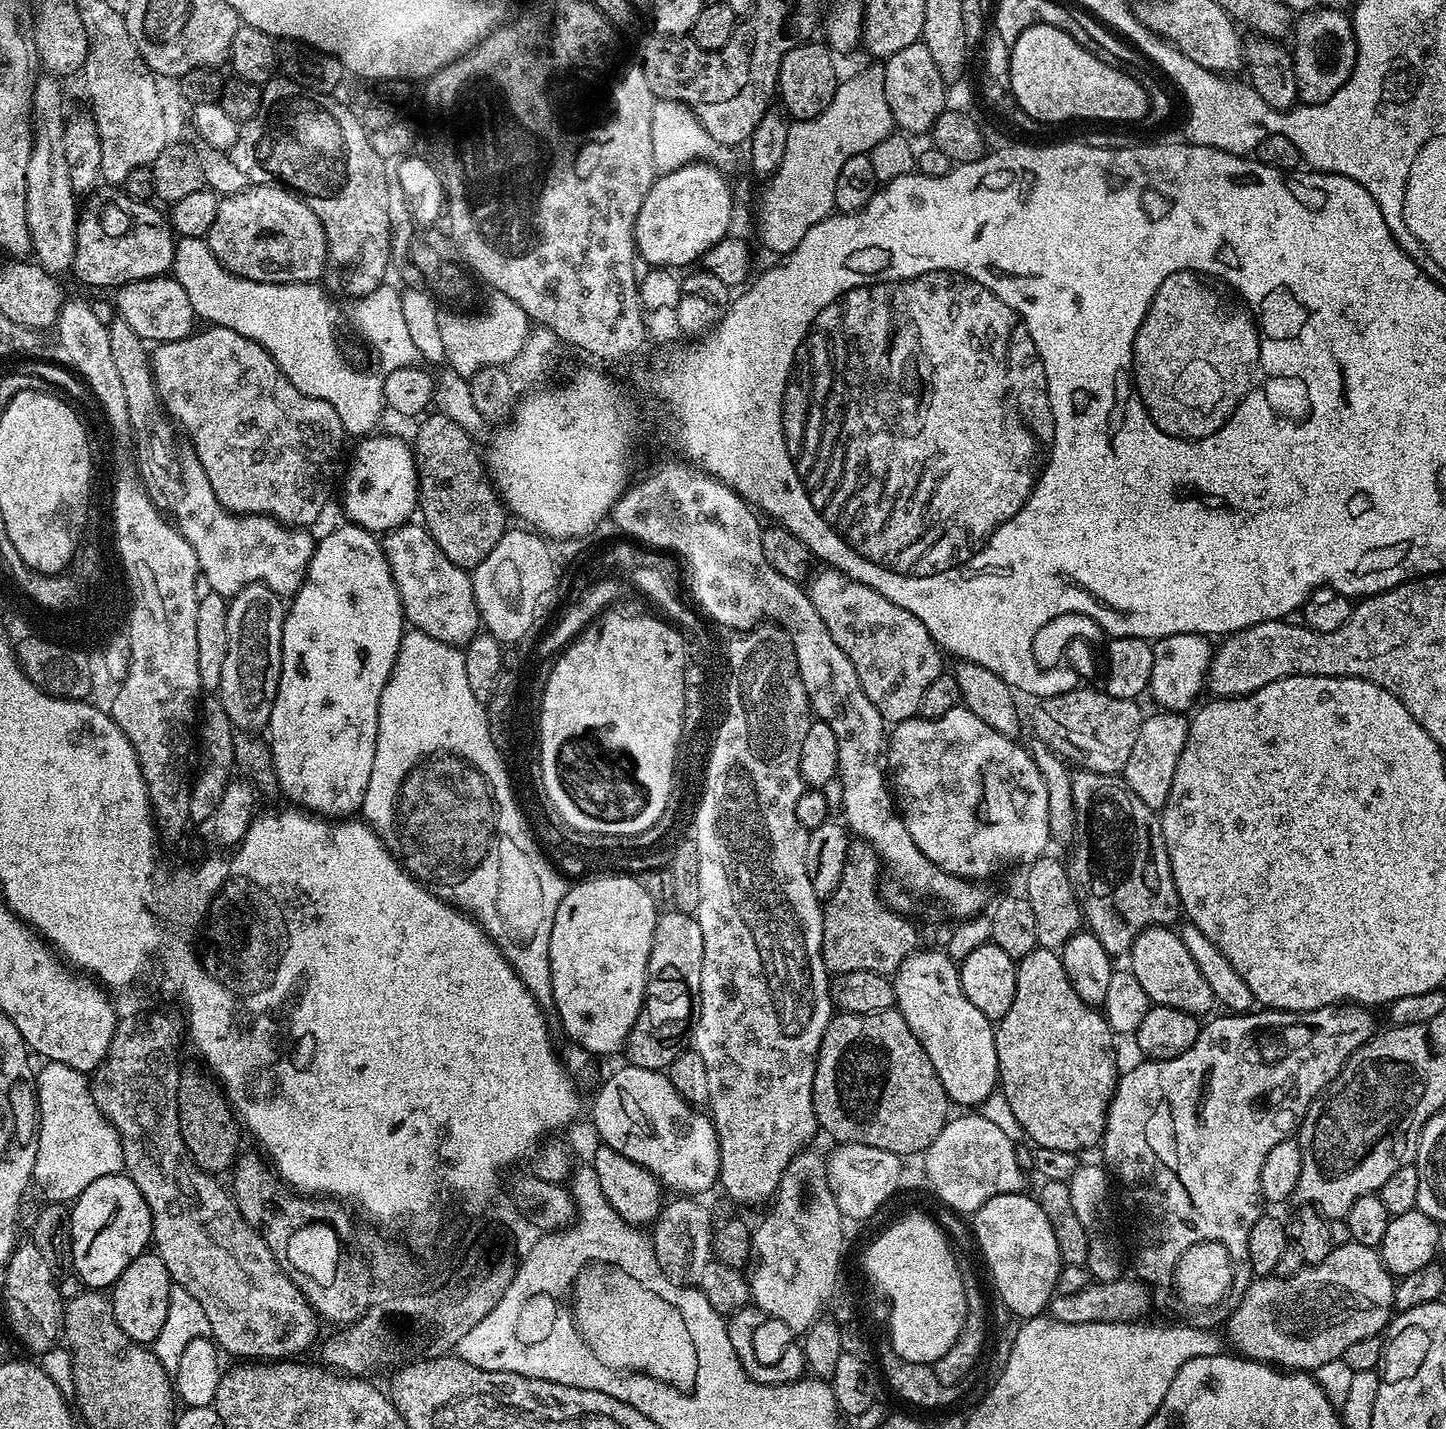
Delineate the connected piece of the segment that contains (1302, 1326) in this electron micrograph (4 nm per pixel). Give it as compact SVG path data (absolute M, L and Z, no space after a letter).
M1347 1243L1338 1244L1333 1247L1332 1252L1322 1262L1317 1264L1309 1264L1303 1268L1299 1268L1293 1276L1268 1275L1253 1279L1252 1285L1244 1291L1239 1297L1240 1305L1232 1312L1232 1317L1228 1320L1228 1334L1226 1332L1227 1343L1233 1344L1235 1351L1239 1355L1250 1359L1258 1360L1265 1364L1279 1366L1284 1370L1295 1370L1297 1372L1311 1373L1312 1368L1324 1368L1327 1364L1332 1364L1343 1357L1346 1346L1359 1342L1361 1338L1370 1338L1371 1336L1380 1336L1387 1329L1394 1315L1394 1301L1396 1298L1396 1285L1394 1277L1388 1268L1382 1262L1379 1251L1370 1246L1362 1246L1361 1244Z

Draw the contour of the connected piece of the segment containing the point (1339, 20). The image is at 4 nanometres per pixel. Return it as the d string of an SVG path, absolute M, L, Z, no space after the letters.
M1339 8L1310 9L1301 12L1294 20L1294 37L1296 41L1290 44L1294 78L1298 82L1298 100L1300 104L1321 104L1329 100L1350 78L1356 65L1356 39L1352 29L1352 17L1347 11Z

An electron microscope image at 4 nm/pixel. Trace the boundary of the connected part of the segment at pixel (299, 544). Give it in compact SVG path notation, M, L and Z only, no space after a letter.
M191 450L179 453L178 469L182 495L178 500L180 513L177 514L175 523L186 538L186 542L194 546L194 554L198 558L203 583L205 580L211 591L225 598L235 596L236 593L251 584L264 584L282 598L295 596L296 591L300 588L300 583L304 581L312 551L316 548L316 540L314 536L311 536L311 531L279 524L271 516L237 516L235 512L227 512L218 502L216 491L210 486L210 478L206 478L202 466Z

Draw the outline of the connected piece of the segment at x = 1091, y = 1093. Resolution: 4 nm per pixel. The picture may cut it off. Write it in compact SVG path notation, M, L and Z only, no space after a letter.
M1036 947L1030 954L1026 954L1016 966L1016 989L1014 990L1014 1002L1010 1005L1010 1010L995 1025L996 1029L996 1053L998 1054L998 1070L1000 1078L998 1081L999 1091L1006 1096L1006 1102L1010 1102L1010 1107L1014 1110L1014 1118L1018 1118L1021 1123L1025 1137L1036 1148L1049 1148L1059 1152L1083 1153L1083 1148L1092 1148L1101 1143L1104 1138L1104 1127L1108 1117L1108 1107L1112 1101L1112 1095L1116 1093L1116 1082L1118 1071L1116 1072L1116 1052L1112 1049L1112 1039L1114 1033L1108 1021L1104 1019L1103 1011L1097 1010L1093 1005L1082 1002L1078 994L1074 994L1074 986L1066 978L1066 970L1062 966L1059 955L1051 948Z

